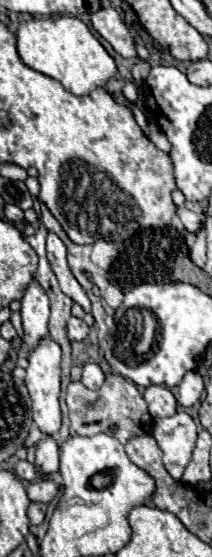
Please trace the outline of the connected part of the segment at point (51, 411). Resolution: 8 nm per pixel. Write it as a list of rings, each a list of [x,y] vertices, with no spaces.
[[[45,336],[39,344],[29,352],[29,366],[25,376],[25,386],[29,390],[29,398],[33,402],[33,420],[43,434],[57,434],[61,428],[61,410],[59,410],[59,376],[61,376],[61,346]]]

